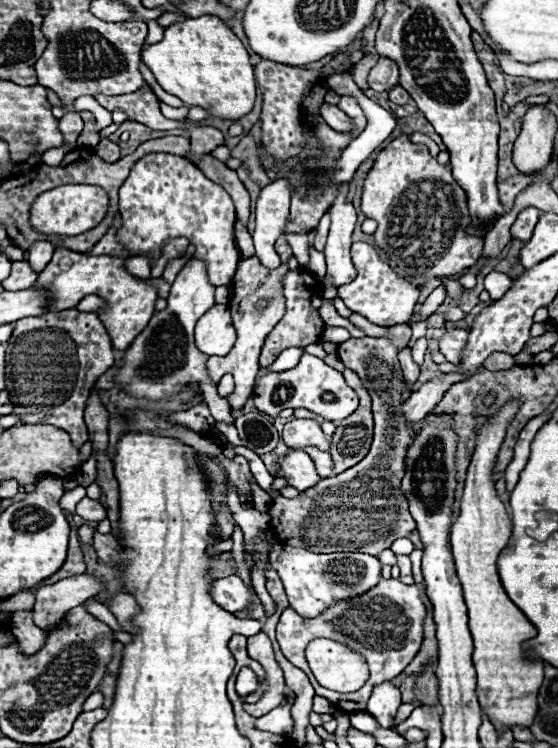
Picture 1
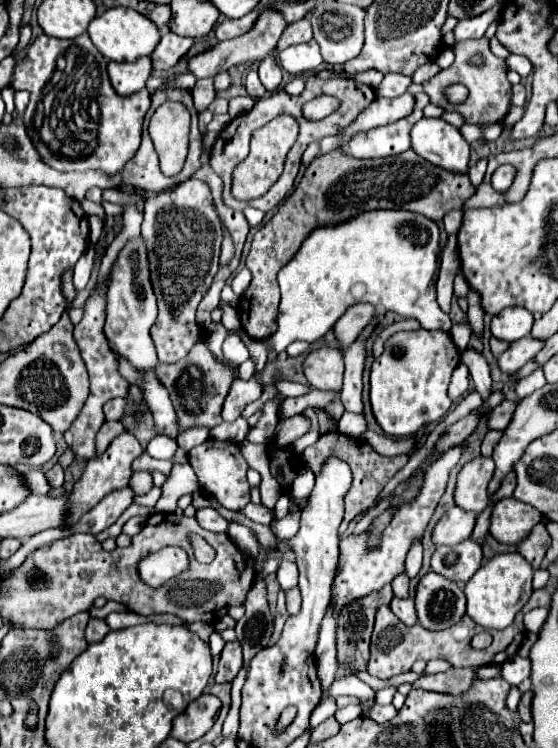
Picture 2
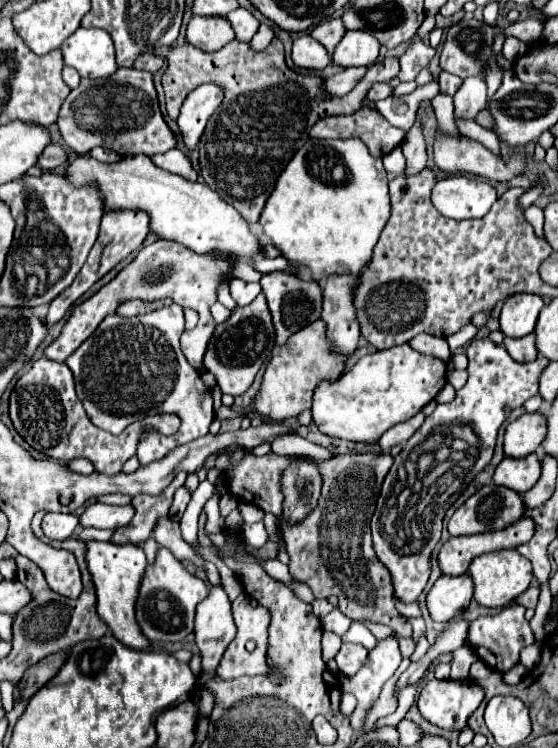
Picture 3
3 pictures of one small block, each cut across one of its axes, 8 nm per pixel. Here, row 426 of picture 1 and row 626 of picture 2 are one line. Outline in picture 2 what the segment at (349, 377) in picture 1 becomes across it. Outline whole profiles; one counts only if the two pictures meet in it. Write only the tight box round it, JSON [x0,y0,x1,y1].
[336,584,394,676]

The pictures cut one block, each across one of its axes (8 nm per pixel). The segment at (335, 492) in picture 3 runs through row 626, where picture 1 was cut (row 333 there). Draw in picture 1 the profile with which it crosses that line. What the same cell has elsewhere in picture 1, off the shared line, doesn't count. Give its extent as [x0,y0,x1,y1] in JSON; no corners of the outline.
[268,324,424,556]

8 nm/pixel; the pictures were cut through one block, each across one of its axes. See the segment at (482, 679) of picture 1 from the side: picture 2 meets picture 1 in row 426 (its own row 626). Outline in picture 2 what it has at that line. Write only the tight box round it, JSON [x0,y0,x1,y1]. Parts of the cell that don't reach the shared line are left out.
[464,554,532,630]

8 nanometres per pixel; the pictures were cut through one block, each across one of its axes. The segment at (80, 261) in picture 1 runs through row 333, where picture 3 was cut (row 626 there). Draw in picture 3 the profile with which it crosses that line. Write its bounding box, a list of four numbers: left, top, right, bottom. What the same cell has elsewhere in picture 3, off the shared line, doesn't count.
[88,542,150,652]

